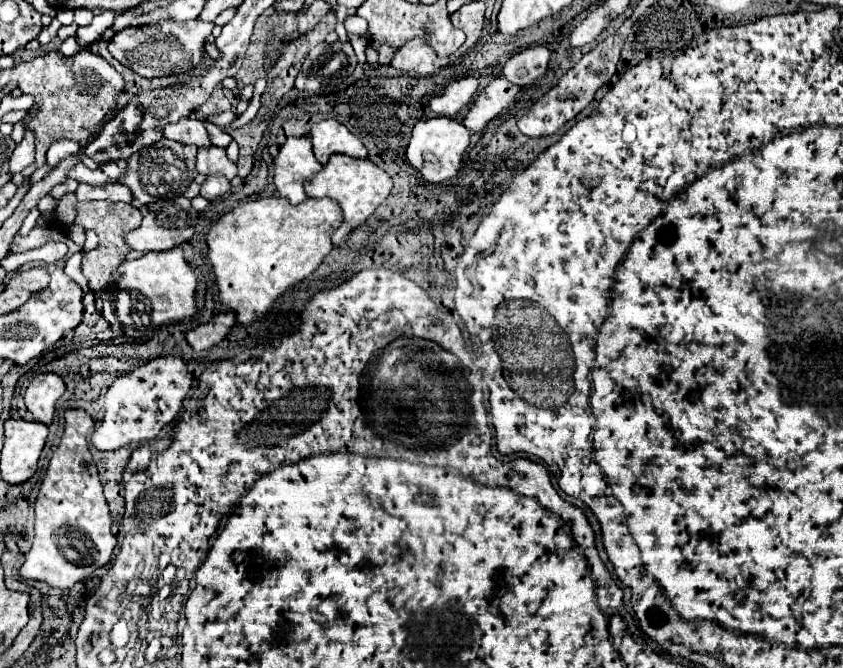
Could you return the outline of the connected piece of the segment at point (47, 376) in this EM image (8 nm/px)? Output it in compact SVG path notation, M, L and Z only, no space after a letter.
M41 373L29 383L23 399L35 421L51 425L55 403L63 393L65 393L65 383L57 373Z

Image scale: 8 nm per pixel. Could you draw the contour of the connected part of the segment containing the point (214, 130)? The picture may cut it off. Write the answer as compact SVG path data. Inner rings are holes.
M207 123L207 133L209 133L211 143L213 143L213 145L217 145L217 147L227 147L227 145L229 145L229 141L231 141L231 135L229 135L229 133L225 133L223 129L215 127L213 123Z

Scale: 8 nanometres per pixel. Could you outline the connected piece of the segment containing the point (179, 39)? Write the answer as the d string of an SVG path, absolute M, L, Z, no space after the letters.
M199 19L177 23L177 21L163 21L155 27L145 29L123 29L115 33L109 41L109 53L125 67L133 69L141 77L163 77L171 73L185 73L195 69L203 59L203 45L207 35L213 31L213 23L203 23Z

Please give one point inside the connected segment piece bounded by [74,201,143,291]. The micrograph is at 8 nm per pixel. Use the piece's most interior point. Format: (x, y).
(110, 220)

